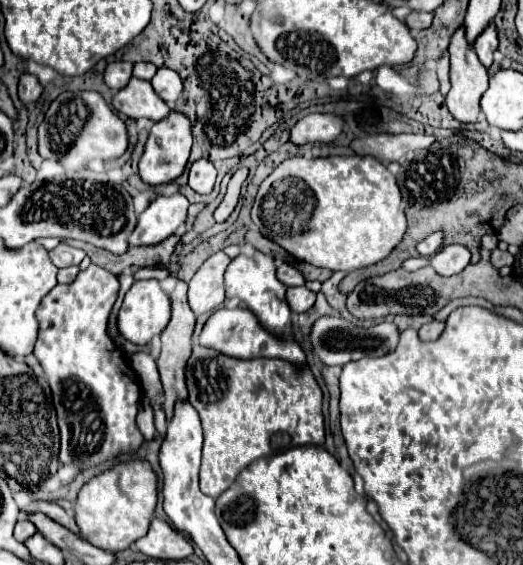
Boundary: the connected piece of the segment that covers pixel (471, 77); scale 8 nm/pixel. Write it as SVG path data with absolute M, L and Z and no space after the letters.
M459 26L451 36L451 90L447 108L459 122L479 120L479 98L487 90L487 68L479 64L477 54L465 44L465 26Z

